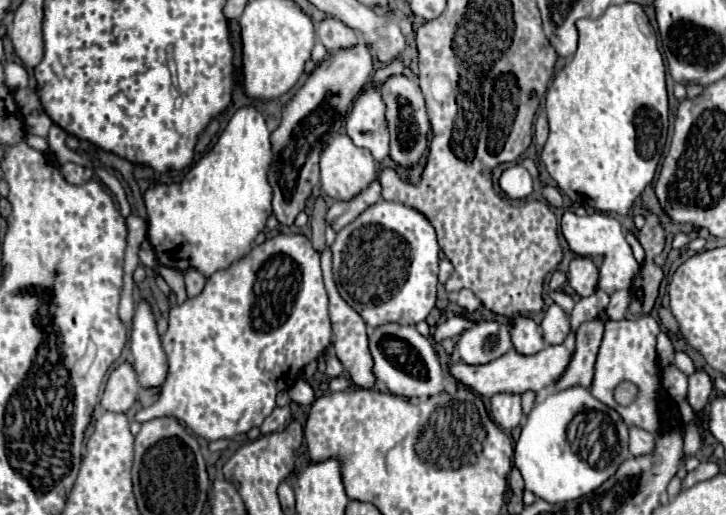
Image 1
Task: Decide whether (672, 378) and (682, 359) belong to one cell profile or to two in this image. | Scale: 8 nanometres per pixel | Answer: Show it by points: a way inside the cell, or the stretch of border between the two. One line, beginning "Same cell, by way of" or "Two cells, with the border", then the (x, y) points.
Two cells, with the border (673, 365), (676, 366), (679, 370), (681, 370), (681, 372), (684, 372), (684, 374), (689, 376)

